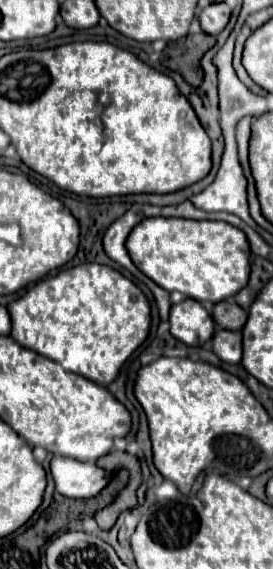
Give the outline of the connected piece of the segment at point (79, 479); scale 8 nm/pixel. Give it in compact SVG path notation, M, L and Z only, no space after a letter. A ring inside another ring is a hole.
M53 456L49 462L55 490L67 498L97 496L109 482L109 474L91 462Z

